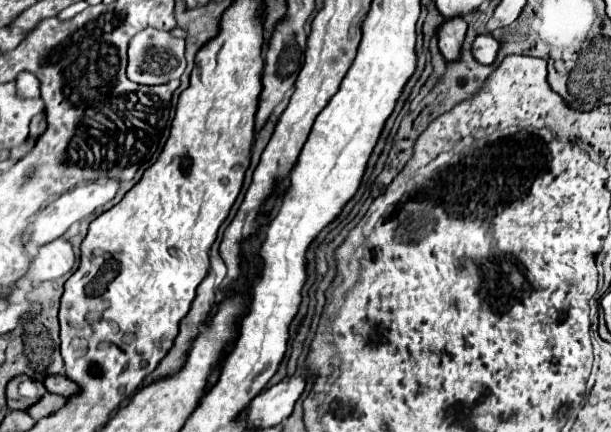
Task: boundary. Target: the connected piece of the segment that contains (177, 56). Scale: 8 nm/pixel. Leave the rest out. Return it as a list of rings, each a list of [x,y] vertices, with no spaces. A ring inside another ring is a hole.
[[[148,27],[140,35],[136,35],[128,45],[128,79],[138,85],[162,85],[170,79],[180,79],[186,69],[184,49],[186,43],[182,39],[172,37],[168,31]]]

